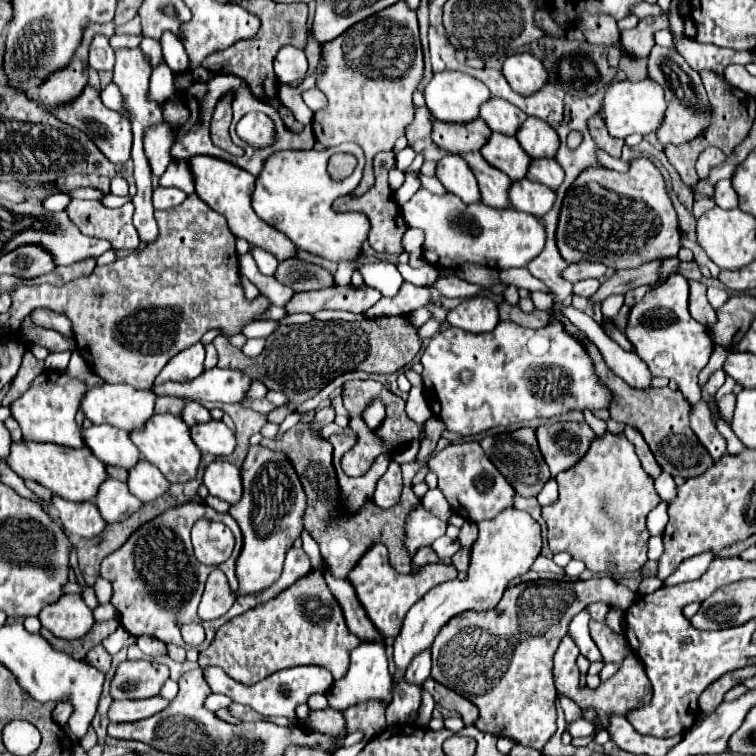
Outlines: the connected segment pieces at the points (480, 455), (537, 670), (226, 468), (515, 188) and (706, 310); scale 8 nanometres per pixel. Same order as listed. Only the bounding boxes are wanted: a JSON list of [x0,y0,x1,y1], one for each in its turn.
[[428,441,514,523],[432,575,636,749],[202,461,242,503],[508,181,554,217],[688,280,716,329]]

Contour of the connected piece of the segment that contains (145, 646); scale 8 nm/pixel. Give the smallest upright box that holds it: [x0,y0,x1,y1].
[138,635,166,655]

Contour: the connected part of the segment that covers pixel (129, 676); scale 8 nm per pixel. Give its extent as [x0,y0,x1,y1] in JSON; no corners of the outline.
[110,661,168,699]

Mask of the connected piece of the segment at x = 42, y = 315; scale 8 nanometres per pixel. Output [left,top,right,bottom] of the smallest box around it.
[30,309,74,341]

